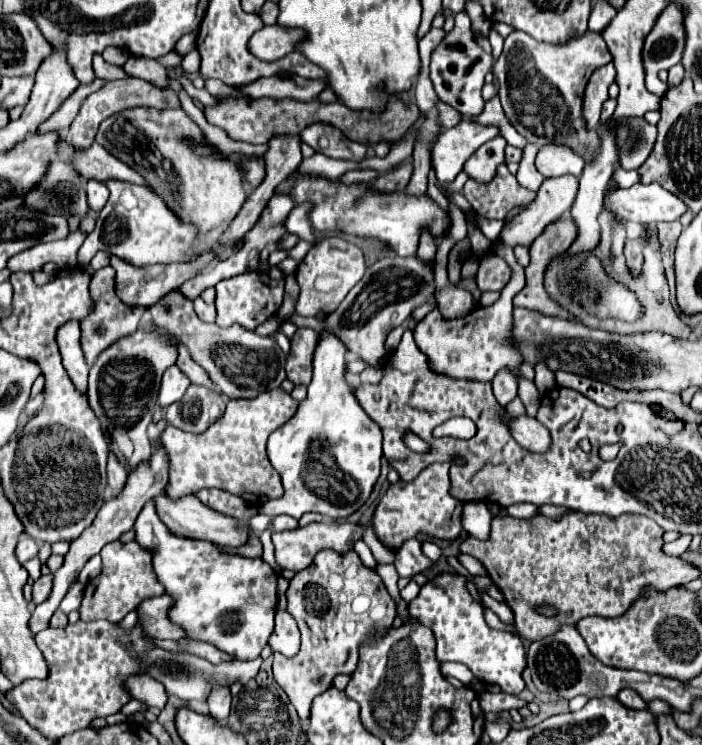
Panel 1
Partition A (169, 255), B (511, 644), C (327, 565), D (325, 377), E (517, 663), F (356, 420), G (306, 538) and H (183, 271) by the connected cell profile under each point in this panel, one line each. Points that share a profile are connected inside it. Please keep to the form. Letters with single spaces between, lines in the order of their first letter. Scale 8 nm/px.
A
B E
C
D F
G
H

